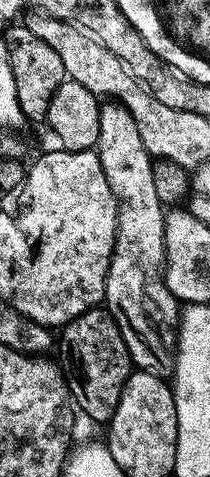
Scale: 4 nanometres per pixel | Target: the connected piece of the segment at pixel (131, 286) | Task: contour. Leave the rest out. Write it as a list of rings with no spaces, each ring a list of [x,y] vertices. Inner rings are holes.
[[[122,190],[116,197],[116,238],[106,279],[104,308],[110,312],[123,335],[133,367],[166,378],[174,371],[176,333],[180,328],[180,302],[168,290],[164,275],[164,222],[167,209],[152,190]]]

